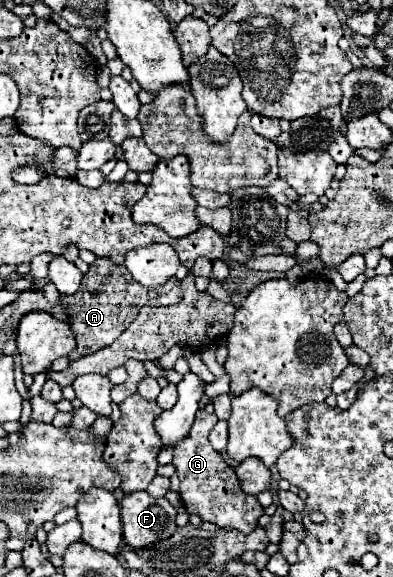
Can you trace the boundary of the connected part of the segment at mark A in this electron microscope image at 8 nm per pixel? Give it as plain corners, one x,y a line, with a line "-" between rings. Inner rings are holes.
96,259
88,273
82,279
82,285
78,293
74,295
62,295
60,303
64,303
64,309
68,313
68,325
72,327
76,335
76,347
70,355
69,360
77,360
84,355
92,354
98,349
104,349
112,345
112,341
130,327
130,323
136,319
140,309
144,305
160,307
160,305
176,305
182,299
182,289
176,279
168,281
160,289
144,289
142,285
136,285
132,281
132,275
124,265
114,265
108,259

